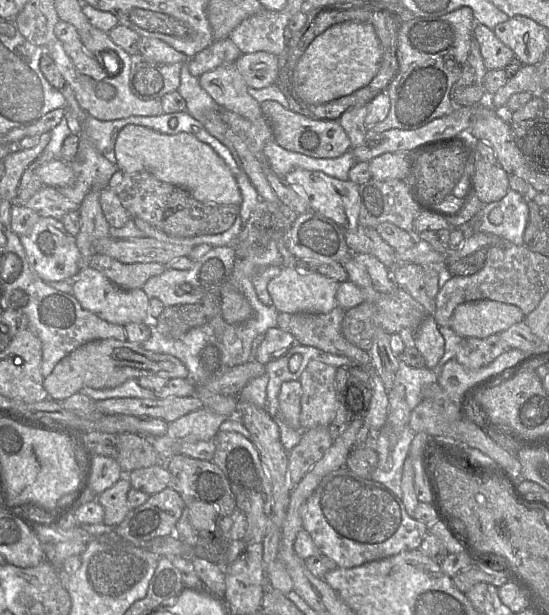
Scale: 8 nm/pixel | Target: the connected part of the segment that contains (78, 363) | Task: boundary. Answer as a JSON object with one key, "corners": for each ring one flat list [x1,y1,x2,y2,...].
{"corners":[[114,338,99,339,81,345,61,359,50,375,44,378,43,386,49,398,64,400,83,388,115,388,128,379,137,379,145,375,158,375,166,379,187,379,186,366,176,357,157,353,142,347,142,344]]}

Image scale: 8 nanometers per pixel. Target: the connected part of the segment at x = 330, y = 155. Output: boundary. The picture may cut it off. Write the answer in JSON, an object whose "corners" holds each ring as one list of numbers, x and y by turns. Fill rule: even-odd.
{"corners":[[272,100,261,103,264,117,273,131,273,138,286,150,318,159,333,159,352,150,351,142,338,120,312,119,305,115,285,109]]}

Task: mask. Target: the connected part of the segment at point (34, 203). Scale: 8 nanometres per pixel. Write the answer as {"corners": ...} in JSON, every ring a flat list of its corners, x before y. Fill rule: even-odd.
{"corners":[[43,185,28,201,20,204,33,209,40,216,57,220,61,220,66,213,80,208,79,204,65,197,57,188,47,185]]}

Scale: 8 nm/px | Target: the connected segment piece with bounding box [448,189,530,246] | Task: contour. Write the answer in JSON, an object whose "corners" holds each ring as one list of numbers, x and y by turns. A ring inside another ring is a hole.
{"corners":[[509,189,500,201,484,204,472,219,448,229,462,231,465,238,476,232,492,233,518,246,525,246,523,235,529,223,528,200],[508,207,514,209,511,215,507,215]]}

